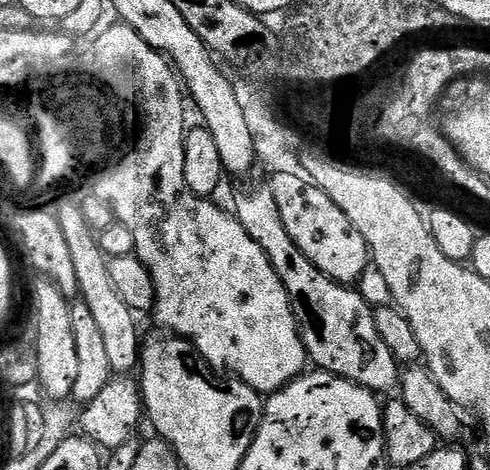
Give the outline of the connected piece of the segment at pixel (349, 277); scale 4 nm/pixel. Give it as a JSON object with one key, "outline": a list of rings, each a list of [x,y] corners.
{"outline":[[[279,173],[271,175],[270,188],[274,192],[278,212],[282,212],[282,224],[286,224],[286,232],[290,232],[290,240],[294,240],[298,248],[302,248],[302,256],[306,256],[306,260],[310,260],[310,264],[314,264],[318,272],[330,276],[330,280],[344,286],[352,286],[367,272],[368,266],[370,270],[370,251],[362,232],[358,232],[358,228],[350,224],[350,216],[346,216],[346,212],[342,212],[342,208],[338,208],[338,204],[334,204],[334,200],[326,196],[326,192],[317,188],[311,178],[294,176],[293,173]]]}

